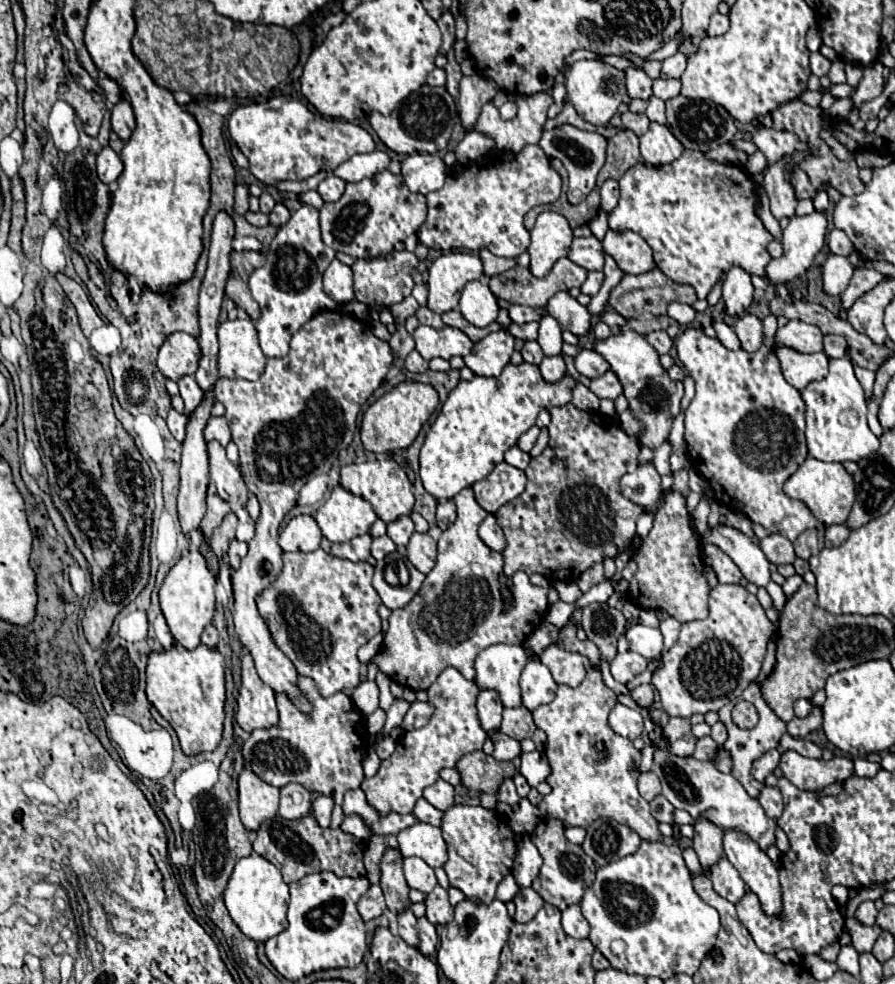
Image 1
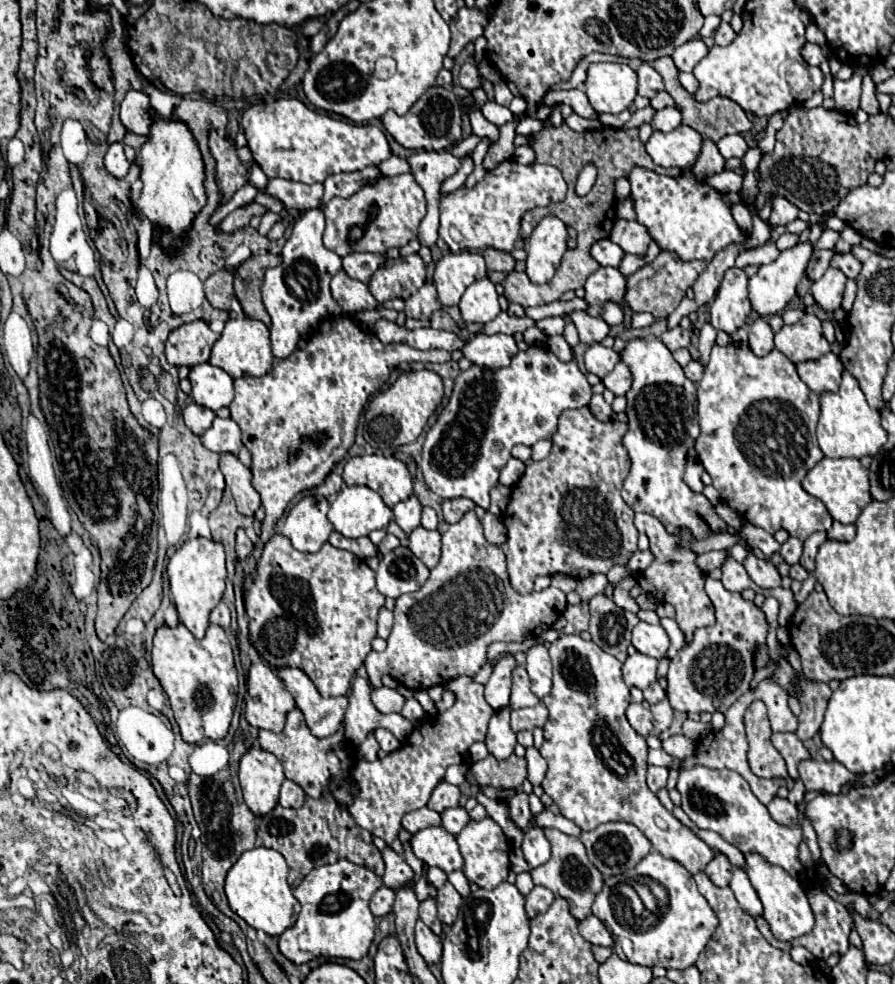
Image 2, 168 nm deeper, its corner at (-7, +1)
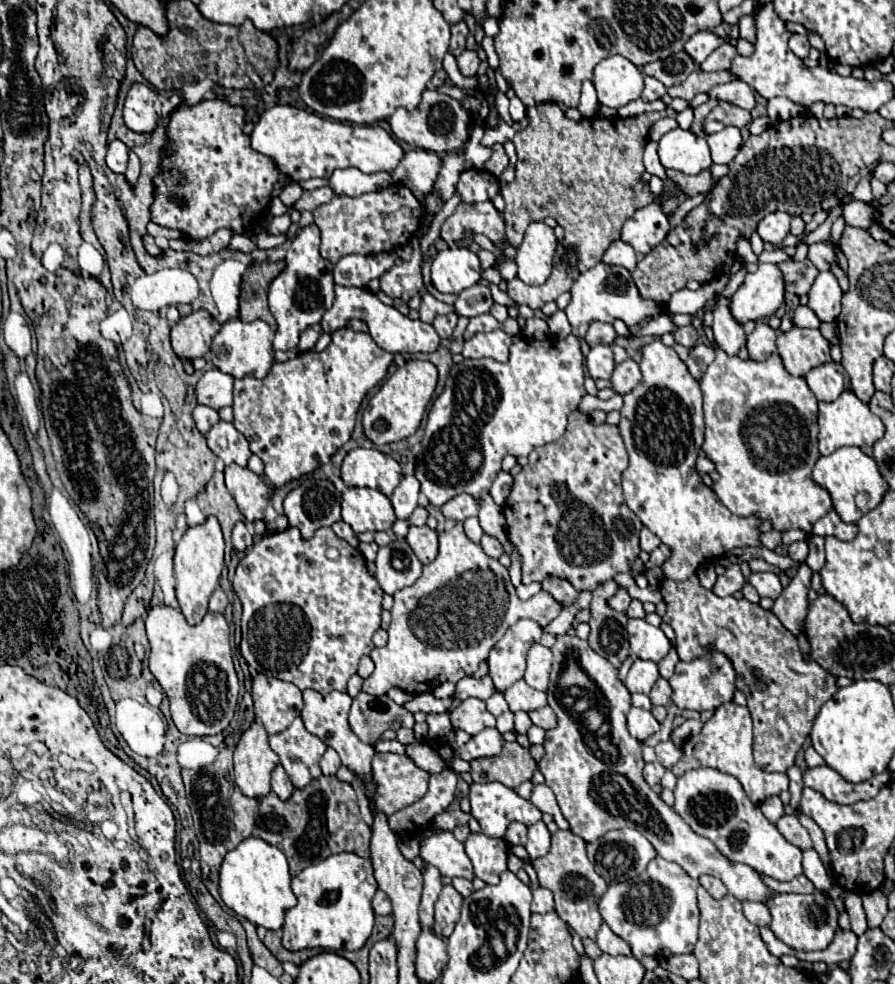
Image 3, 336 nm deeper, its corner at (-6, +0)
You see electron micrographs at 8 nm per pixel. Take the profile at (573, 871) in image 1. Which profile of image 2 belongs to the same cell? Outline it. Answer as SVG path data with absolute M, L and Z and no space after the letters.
M546 829L544 833L546 833L548 841L552 843L552 857L544 865L530 871L532 881L534 881L534 885L542 885L542 887L550 889L556 897L566 899L570 905L572 917L576 921L582 921L588 915L592 915L590 905L592 905L594 897L602 891L602 885L604 885L602 873L592 865L592 861L586 855L586 849L578 837L566 835L558 829Z

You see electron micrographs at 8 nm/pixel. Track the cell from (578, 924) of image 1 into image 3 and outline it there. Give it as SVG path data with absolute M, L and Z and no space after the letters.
M603 922L601 924L601 928L599 928L599 932L597 932L597 936L595 936L595 942L597 942L597 946L603 950L603 952L607 952L607 954L625 954L625 956L631 956L631 950L629 950L629 946L617 936L617 934L613 934L613 930Z

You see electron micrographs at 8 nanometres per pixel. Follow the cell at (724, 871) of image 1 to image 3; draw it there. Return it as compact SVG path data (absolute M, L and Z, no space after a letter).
M743 902L745 918L757 926L767 926L771 922L771 914L763 902Z

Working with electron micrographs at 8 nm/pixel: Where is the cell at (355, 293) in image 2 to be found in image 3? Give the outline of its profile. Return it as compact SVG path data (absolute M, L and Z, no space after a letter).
M335 286L335 302L333 308L323 316L321 326L327 334L345 328L351 318L359 318L367 322L369 334L375 340L375 344L387 352L399 352L399 354L417 354L417 352L435 352L441 344L439 334L431 324L425 324L421 320L409 320L407 316L399 314L393 306L385 306L371 290L367 288L345 288Z

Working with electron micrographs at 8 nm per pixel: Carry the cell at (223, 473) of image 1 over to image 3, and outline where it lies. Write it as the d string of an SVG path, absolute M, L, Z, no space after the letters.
M229 464L225 466L225 484L249 522L263 518L263 510L269 504L269 492L261 476L253 474L249 468Z

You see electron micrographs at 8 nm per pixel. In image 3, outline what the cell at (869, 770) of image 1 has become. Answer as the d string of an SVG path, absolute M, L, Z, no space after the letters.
M695 768L677 780L673 794L673 810L691 826L693 832L709 838L729 860L743 862L775 880L793 880L803 872L801 850L779 834L777 826L763 816L761 808L747 798L735 776L711 768Z

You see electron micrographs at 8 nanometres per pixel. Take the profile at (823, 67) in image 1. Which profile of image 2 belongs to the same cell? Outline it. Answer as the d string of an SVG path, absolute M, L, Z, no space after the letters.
M804 43L804 47L802 47L802 57L804 57L804 61L810 63L810 65L820 65L820 63L824 61L824 55L822 55L820 47L814 45L814 43Z

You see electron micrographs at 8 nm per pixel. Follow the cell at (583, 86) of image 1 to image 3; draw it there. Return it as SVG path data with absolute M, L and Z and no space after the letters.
M609 56L597 64L593 74L593 86L601 106L621 108L631 100L637 100L643 90L643 76L635 64L623 56Z

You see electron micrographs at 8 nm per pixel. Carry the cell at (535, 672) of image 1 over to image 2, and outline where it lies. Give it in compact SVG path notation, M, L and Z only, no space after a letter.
M534 645L526 653L526 671L532 681L532 693L540 699L548 695L552 689L552 663L544 645Z

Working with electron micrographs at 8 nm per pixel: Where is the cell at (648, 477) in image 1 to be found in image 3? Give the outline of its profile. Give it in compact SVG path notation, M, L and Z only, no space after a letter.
M659 338L645 344L641 350L641 382L623 396L625 404L621 408L621 422L619 432L625 442L629 454L629 466L623 472L623 496L627 506L639 516L639 520L655 532L663 544L671 546L673 554L661 566L667 578L685 580L697 572L701 564L713 562L723 556L731 548L743 546L759 546L759 530L757 526L761 520L757 516L739 518L731 514L715 496L715 492L703 486L701 476L695 472L695 460L703 444L703 410L701 410L701 390L699 382L689 374L685 362L679 360L673 348L665 346Z

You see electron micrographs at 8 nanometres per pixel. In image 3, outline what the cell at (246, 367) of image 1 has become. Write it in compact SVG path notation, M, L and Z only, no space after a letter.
M227 320L219 334L213 338L213 346L211 346L211 362L225 374L231 374L233 378L245 378L245 376L253 376L253 378L265 378L269 368L273 366L273 330L269 328L269 324L265 324L263 320L255 320L255 322L241 322L237 320Z

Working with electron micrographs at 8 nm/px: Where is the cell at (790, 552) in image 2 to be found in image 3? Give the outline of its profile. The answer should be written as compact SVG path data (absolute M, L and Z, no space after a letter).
M805 540L793 542L793 544L789 546L789 558L795 560L795 562L805 562L807 552L809 552L809 550L807 550L807 542L805 542Z

